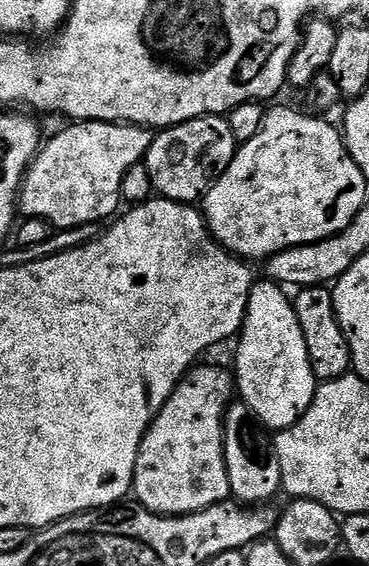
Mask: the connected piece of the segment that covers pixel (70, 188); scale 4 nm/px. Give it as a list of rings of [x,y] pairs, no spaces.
[[[84,120],[71,122],[68,125],[64,132],[57,133],[48,144],[46,141],[35,153],[34,160],[23,174],[17,201],[18,211],[24,217],[32,216],[48,220],[52,229],[55,230],[80,228],[86,224],[98,225],[99,220],[105,219],[106,216],[114,217],[120,211],[119,187],[121,182],[128,170],[146,157],[153,139],[152,133],[148,129],[137,124]]]

